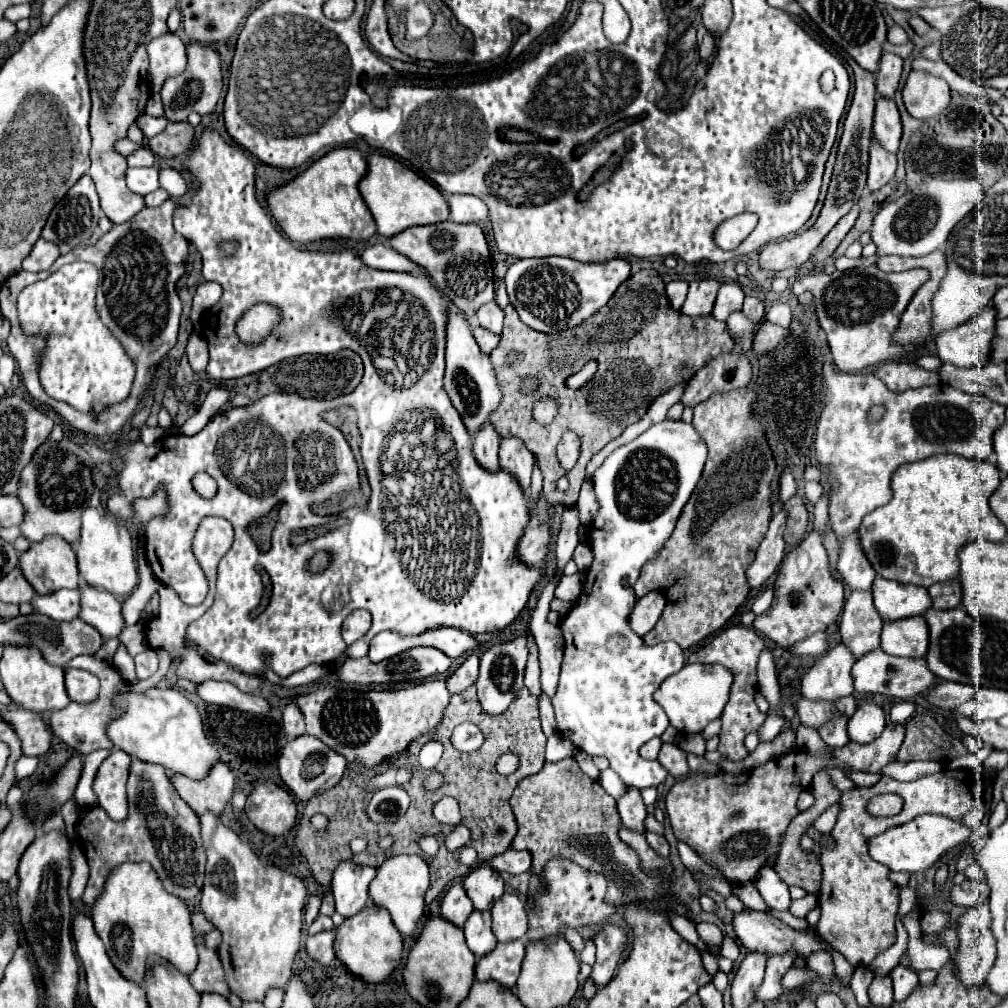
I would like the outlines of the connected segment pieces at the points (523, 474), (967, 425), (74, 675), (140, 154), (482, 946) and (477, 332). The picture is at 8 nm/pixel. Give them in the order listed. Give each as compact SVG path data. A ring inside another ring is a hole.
M502 438L500 440L500 466L514 474L522 488L528 490L530 476L532 476L532 464L534 456L532 452L520 442L520 438Z
M828 360L824 361L823 378L824 410L816 428L816 462L826 474L828 496L830 496L828 512L838 540L844 540L848 538L850 532L856 532L860 526L860 520L868 512L890 502L892 498L890 476L900 464L924 460L934 454L960 454L982 462L992 454L994 430L1006 422L1004 418L1006 408L1000 406L998 402L992 402L990 398L984 398L980 394L964 394L962 390L944 386L944 384L890 394L890 390L876 376L836 372L832 365L828 365ZM876 404L884 404L886 414L880 422L870 424L866 420L866 414Z
M66 666L64 668L64 682L66 682L66 690L68 690L70 700L92 702L98 696L100 682L96 676L92 676L86 670L76 670L76 668Z
M138 148L134 154L126 156L126 162L128 166L154 166L156 158L150 148Z
M474 910L466 924L464 924L464 936L466 936L466 944L468 948L474 952L476 958L488 954L498 942L496 942L496 936L492 934L492 928L490 928L490 914L488 912L480 912L480 910Z
M474 322L474 324L472 324L472 332L474 332L474 338L476 338L476 342L478 342L478 346L480 346L482 352L490 354L490 352L498 346L500 336L494 334L494 332L490 332L490 330L486 330L486 328L482 328L480 324Z

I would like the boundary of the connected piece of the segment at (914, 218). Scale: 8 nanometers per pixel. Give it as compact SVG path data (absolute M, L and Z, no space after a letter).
M980 178L974 180L928 180L926 184L922 184L922 188L904 194L902 198L898 198L892 204L886 204L874 218L874 226L872 226L872 242L876 244L876 256L926 256L938 248L944 246L944 242L948 240L950 230L982 200L982 182Z

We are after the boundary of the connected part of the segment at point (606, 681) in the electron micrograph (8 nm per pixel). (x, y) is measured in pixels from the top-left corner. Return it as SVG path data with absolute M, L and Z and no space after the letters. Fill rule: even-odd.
M662 420L650 426L632 442L616 448L604 464L592 474L594 494L598 500L598 514L588 526L588 546L594 554L594 562L584 574L584 590L572 610L562 618L560 628L564 634L564 660L558 680L558 690L552 696L558 732L570 738L582 752L590 756L606 756L612 770L626 782L626 786L644 790L660 786L668 772L658 760L644 760L638 748L650 738L658 738L670 726L668 716L654 702L652 694L658 686L684 666L684 652L676 642L660 642L646 646L644 640L632 632L628 616L636 604L634 584L640 578L640 570L646 562L660 554L664 542L676 528L676 520L690 500L706 462L706 444L692 424L684 420Z

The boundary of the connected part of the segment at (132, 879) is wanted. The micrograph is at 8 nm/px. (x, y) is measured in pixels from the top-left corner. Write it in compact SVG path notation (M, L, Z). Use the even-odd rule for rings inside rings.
M124 862L116 866L112 874L108 874L108 882L104 882L104 894L100 894L100 902L92 906L92 920L98 936L106 944L112 964L120 970L120 974L138 984L142 984L148 954L162 956L184 974L192 972L198 962L190 910L186 902L174 894L168 894L160 878L156 878L152 866L146 862Z

